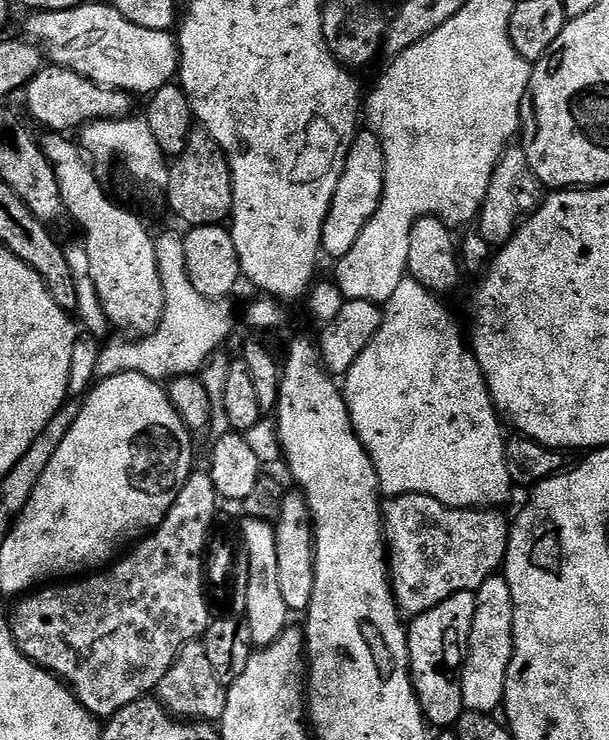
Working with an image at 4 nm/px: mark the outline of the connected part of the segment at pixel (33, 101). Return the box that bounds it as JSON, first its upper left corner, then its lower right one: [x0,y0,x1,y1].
[26,66,133,133]

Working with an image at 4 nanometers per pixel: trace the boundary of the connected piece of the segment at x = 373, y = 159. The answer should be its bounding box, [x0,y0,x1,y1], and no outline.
[320,130,383,261]

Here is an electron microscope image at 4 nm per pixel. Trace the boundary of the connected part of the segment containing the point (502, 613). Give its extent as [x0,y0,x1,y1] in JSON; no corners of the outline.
[460,574,514,713]

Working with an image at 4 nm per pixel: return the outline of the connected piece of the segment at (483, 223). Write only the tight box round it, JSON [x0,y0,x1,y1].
[478,146,546,249]

